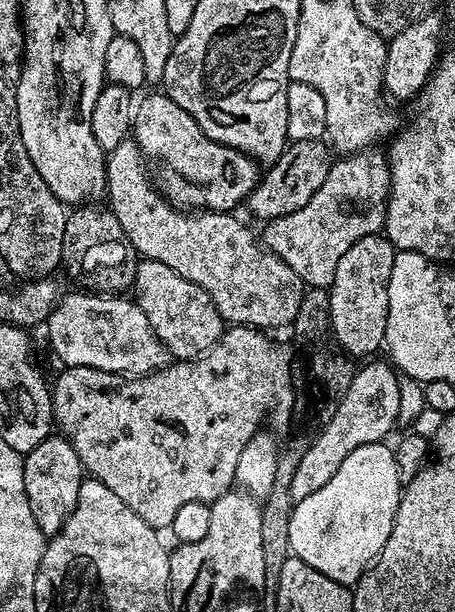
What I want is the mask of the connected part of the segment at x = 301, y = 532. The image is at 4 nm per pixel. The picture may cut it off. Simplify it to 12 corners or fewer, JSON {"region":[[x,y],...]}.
{"region":[[384,441],[297,500],[291,554],[355,586],[404,485]]}

